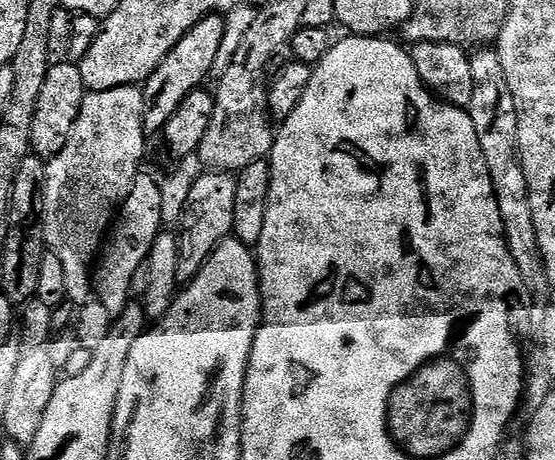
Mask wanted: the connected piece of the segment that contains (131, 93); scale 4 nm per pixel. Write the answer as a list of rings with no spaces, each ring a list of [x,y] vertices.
[[[138,86],[118,87],[117,89],[105,89],[101,92],[88,91],[83,98],[81,113],[77,113],[77,121],[73,124],[73,129],[69,133],[69,141],[65,141],[65,149],[57,153],[53,158],[46,160],[47,184],[43,187],[42,202],[51,203],[47,207],[47,223],[45,219],[45,238],[50,251],[57,253],[57,258],[61,261],[61,266],[65,272],[65,293],[68,300],[76,305],[92,302],[93,299],[93,264],[113,226],[113,220],[117,214],[119,204],[129,197],[129,189],[133,189],[133,181],[141,174],[139,167],[143,163],[143,150],[147,147],[148,132],[143,129],[143,92]]]

